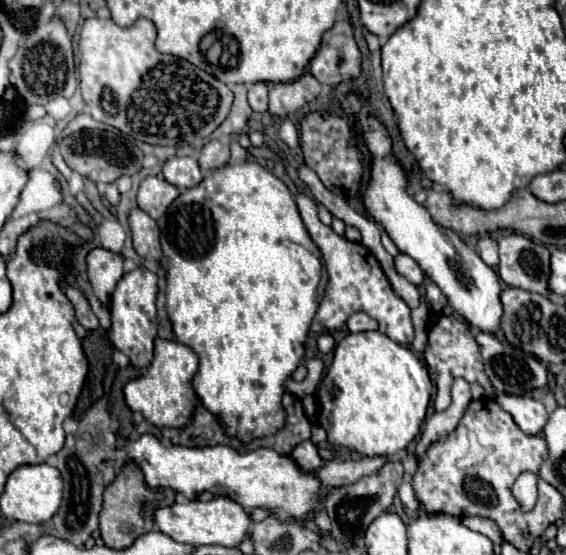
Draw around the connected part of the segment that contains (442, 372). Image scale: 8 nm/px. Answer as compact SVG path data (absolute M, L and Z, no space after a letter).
M442 314L438 316L428 330L428 348L424 350L424 360L428 370L432 372L436 384L436 400L434 400L434 410L446 410L451 403L451 386L454 378L464 378L468 383L478 382L485 391L485 396L490 399L496 398L496 392L484 372L484 364L482 364L482 356L480 356L480 348L474 340L474 334L470 330L470 326L458 318L454 318L452 314Z

